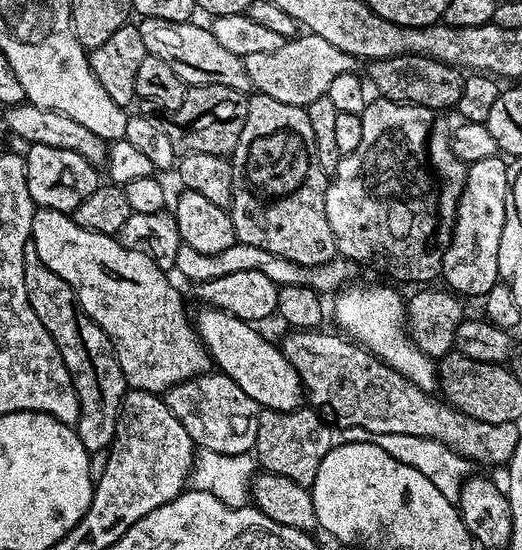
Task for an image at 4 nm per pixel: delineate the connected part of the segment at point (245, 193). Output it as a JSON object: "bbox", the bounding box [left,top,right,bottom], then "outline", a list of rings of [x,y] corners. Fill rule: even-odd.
{"bbox":[230,93,338,267],"outline":[[[259,93],[253,94],[248,99],[246,121],[242,125],[242,133],[238,137],[238,145],[232,150],[230,162],[232,165],[232,205],[230,214],[238,243],[258,245],[258,249],[266,249],[266,253],[286,257],[286,261],[294,261],[298,265],[306,265],[307,267],[320,265],[337,258],[338,252],[334,241],[334,233],[330,229],[330,221],[326,221],[326,189],[328,188],[329,176],[325,175],[324,170],[318,165],[314,133],[310,129],[310,117],[305,108],[285,105],[282,101],[274,101],[274,97],[266,97]]]}

